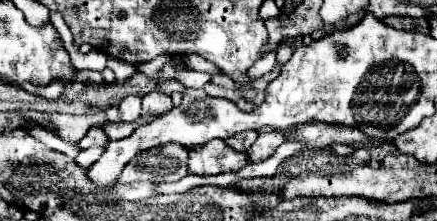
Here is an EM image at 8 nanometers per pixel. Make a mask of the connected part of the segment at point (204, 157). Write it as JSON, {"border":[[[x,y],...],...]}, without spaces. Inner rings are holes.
{"border":[[[212,140],[204,146],[188,148],[188,172],[210,176],[220,172],[238,172],[248,164],[246,152],[236,152],[224,140]]]}

